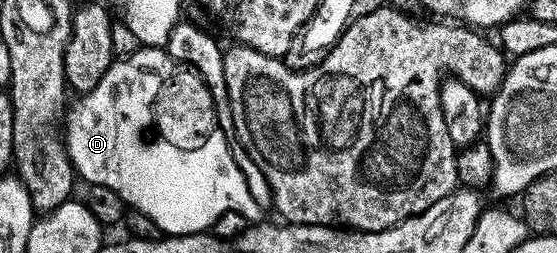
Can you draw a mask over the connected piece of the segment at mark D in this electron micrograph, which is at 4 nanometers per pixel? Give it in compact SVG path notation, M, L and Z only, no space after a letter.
M140 46L139 50L131 55L125 55L112 61L105 77L101 77L101 81L97 81L97 85L93 85L93 89L82 92L76 98L79 100L75 104L72 102L66 108L65 142L67 144L67 156L71 158L71 164L75 166L76 176L82 182L84 179L84 184L100 183L109 189L113 189L113 193L121 196L128 208L145 213L145 217L153 217L153 221L164 236L197 235L210 232L214 228L217 217L221 217L221 213L229 213L230 211L235 211L248 224L254 225L260 222L264 218L265 209L261 205L257 205L257 201L253 201L253 196L245 185L245 177L241 177L241 169L237 165L237 161L233 161L231 156L232 144L229 142L229 136L218 127L216 121L212 94L209 93L206 85L198 76L176 77L175 67L177 68L176 60L168 55L164 48Z

